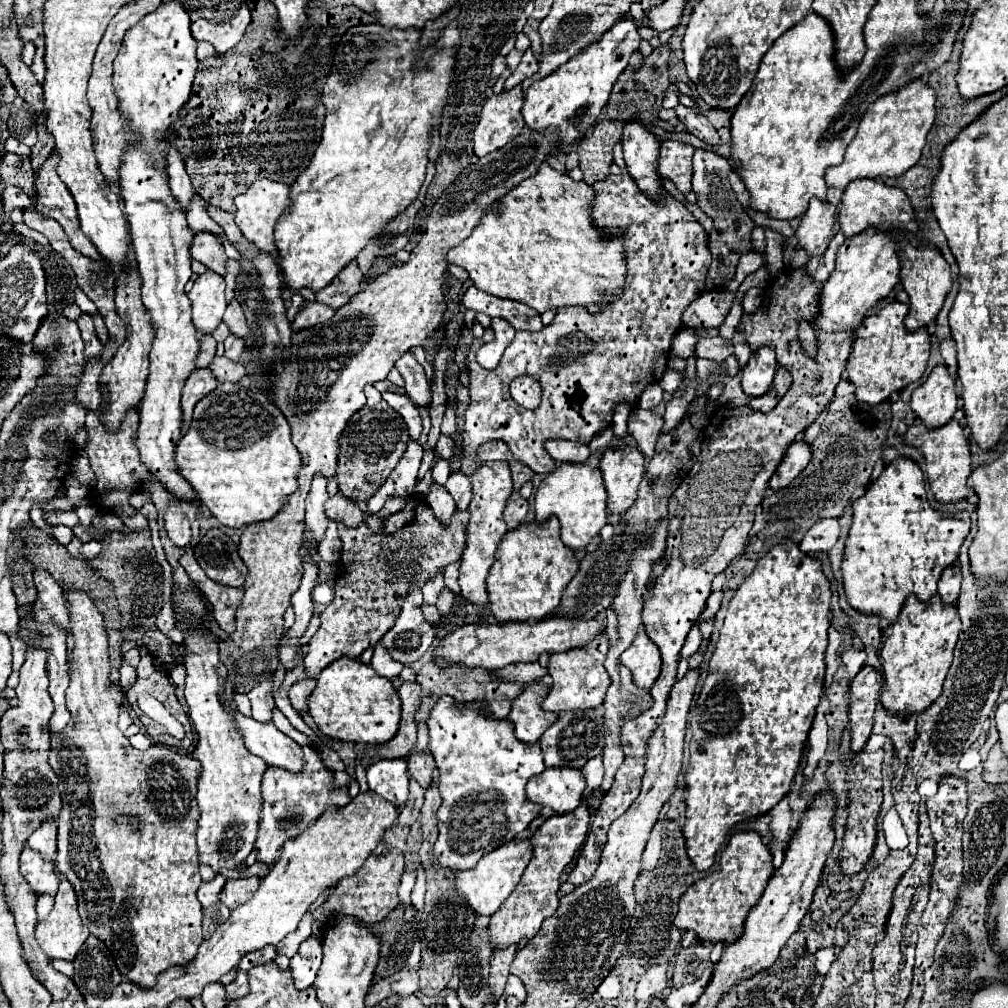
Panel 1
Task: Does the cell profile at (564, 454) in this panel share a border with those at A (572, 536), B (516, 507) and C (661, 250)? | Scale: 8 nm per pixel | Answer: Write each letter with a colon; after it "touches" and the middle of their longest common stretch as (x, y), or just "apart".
A: touches (571, 462)
B: apart
C: touches (557, 439)

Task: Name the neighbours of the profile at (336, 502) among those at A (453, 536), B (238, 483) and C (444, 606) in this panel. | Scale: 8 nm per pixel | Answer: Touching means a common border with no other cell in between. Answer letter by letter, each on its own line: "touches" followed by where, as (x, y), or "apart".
A: touches (350, 527)
B: apart
C: apart

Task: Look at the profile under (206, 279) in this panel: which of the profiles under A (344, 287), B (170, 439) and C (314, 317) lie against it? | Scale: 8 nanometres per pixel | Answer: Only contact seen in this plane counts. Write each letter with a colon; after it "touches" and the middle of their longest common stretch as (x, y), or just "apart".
A: apart
B: touches (191, 315)
C: apart

